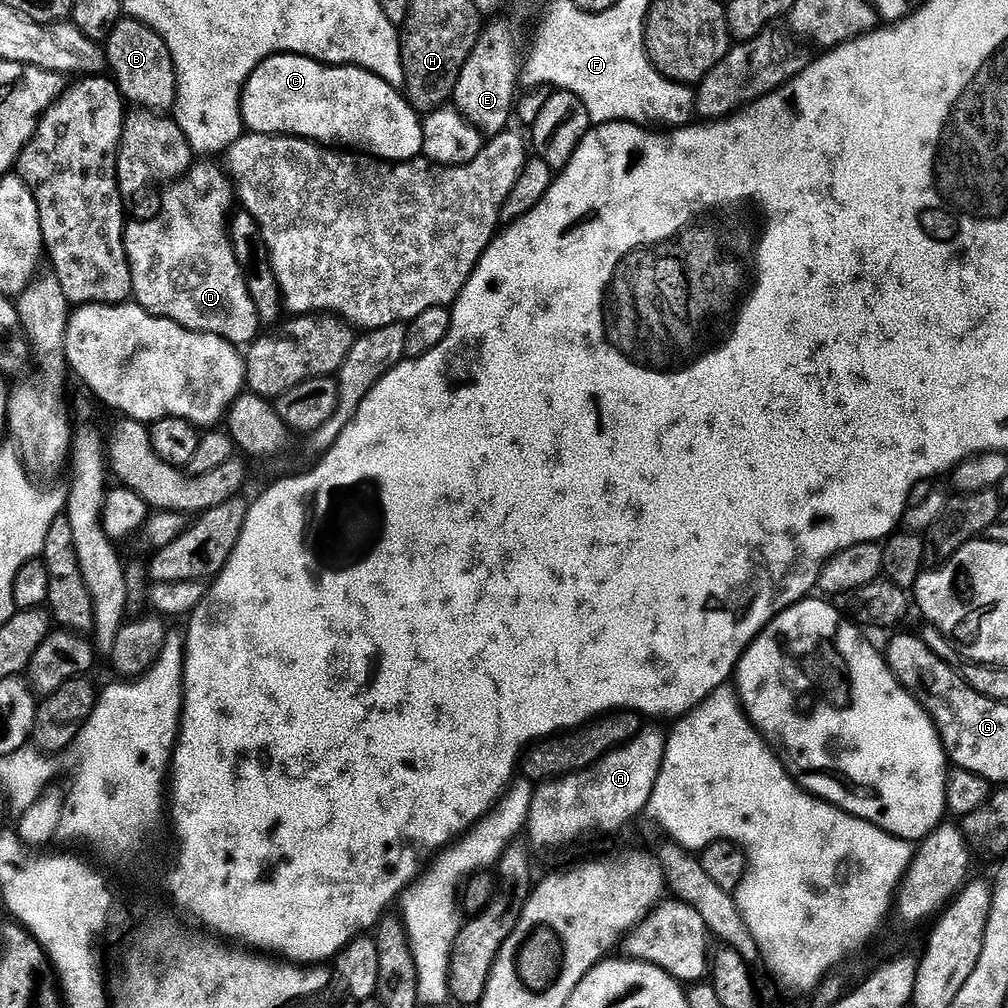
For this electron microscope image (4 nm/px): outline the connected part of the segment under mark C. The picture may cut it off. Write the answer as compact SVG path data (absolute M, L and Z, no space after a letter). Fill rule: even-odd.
M281 54L263 60L244 83L240 98L240 117L244 120L245 129L252 134L298 136L301 140L374 156L377 160L412 162L424 150L421 117L397 89L364 68L329 66L321 64L319 60L311 60L308 56Z

